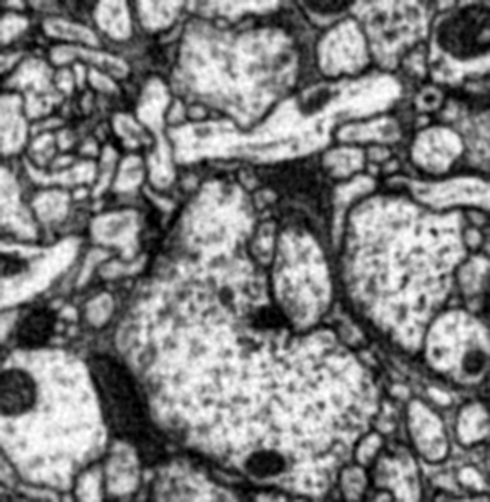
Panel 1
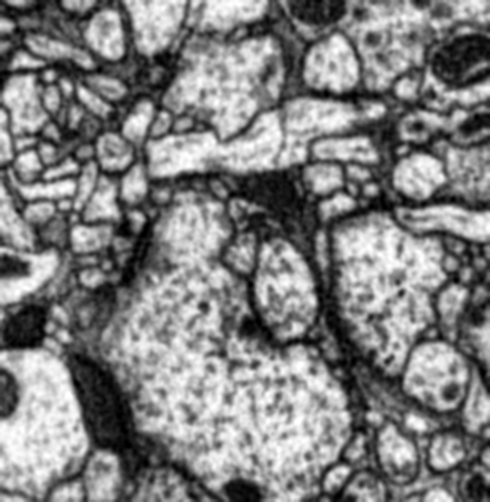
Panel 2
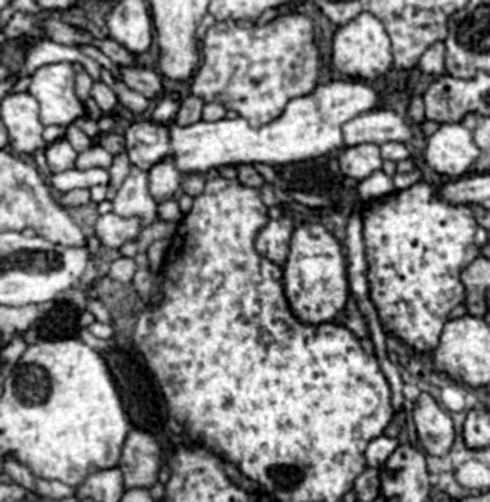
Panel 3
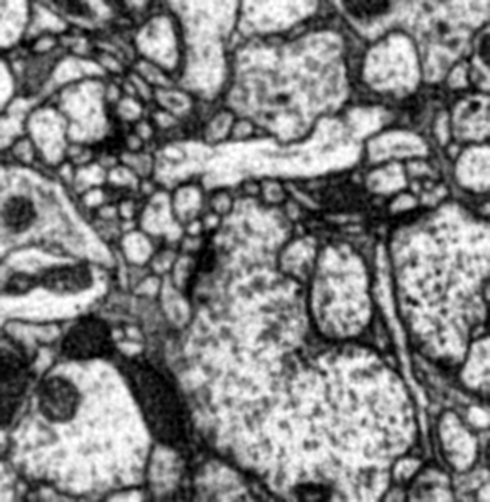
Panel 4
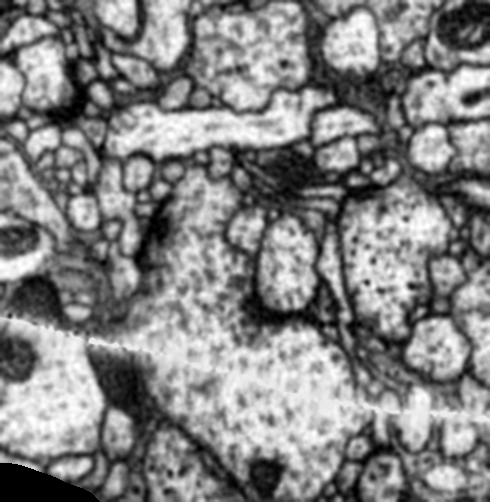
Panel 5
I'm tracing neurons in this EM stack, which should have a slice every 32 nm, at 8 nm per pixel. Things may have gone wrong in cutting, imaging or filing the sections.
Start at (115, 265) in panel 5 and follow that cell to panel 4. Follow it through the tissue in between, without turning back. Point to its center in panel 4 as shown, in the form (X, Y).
(176, 306)

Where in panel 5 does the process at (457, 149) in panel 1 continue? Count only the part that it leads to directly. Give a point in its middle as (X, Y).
(430, 151)

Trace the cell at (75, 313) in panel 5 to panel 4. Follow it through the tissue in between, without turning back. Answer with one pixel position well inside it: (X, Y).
(130, 349)

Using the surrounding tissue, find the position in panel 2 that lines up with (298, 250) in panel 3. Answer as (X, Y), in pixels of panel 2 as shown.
(264, 265)

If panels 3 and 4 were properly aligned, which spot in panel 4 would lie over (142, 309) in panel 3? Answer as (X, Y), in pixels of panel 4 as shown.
(168, 325)

